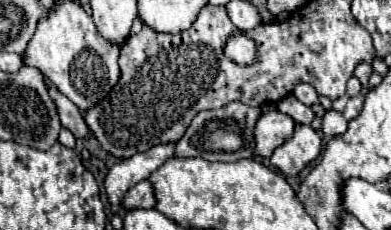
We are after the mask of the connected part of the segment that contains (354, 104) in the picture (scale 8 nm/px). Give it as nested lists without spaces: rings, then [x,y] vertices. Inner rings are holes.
[[[362,93],[350,97],[348,103],[346,103],[346,109],[344,109],[344,117],[346,117],[348,121],[354,119],[354,117],[358,117],[360,111],[362,111],[362,105],[364,105],[364,95],[362,95]]]

